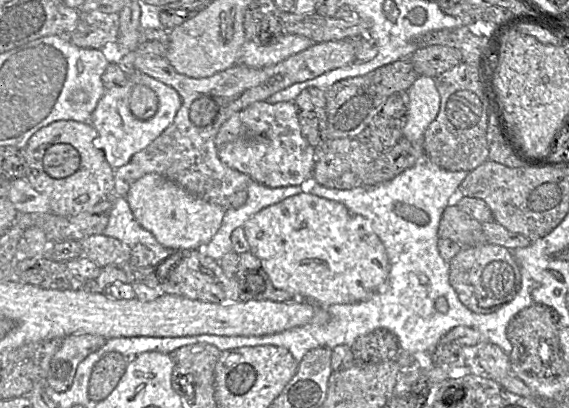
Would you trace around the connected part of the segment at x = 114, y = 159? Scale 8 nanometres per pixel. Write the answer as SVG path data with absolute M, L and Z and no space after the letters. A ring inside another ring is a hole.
M137 70L127 76L125 85L106 90L92 113L90 123L98 132L98 147L103 151L108 164L115 170L127 164L134 154L149 146L173 122L181 103L181 98L174 88ZM136 84L150 88L158 98L158 109L155 115L147 120L137 119L130 111L130 95Z

